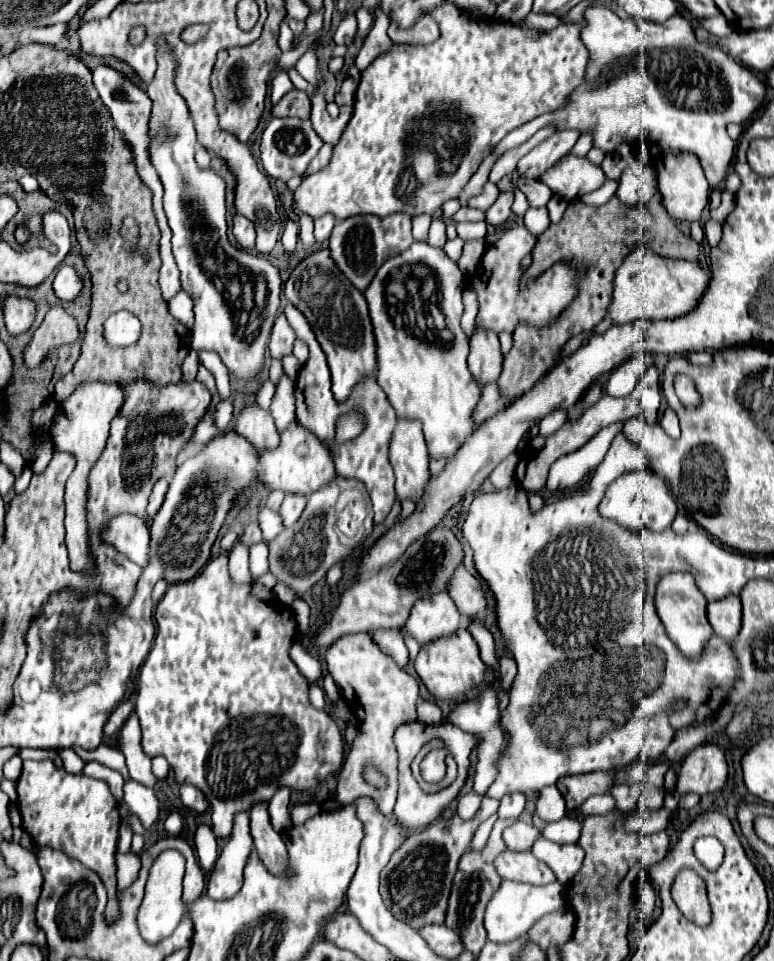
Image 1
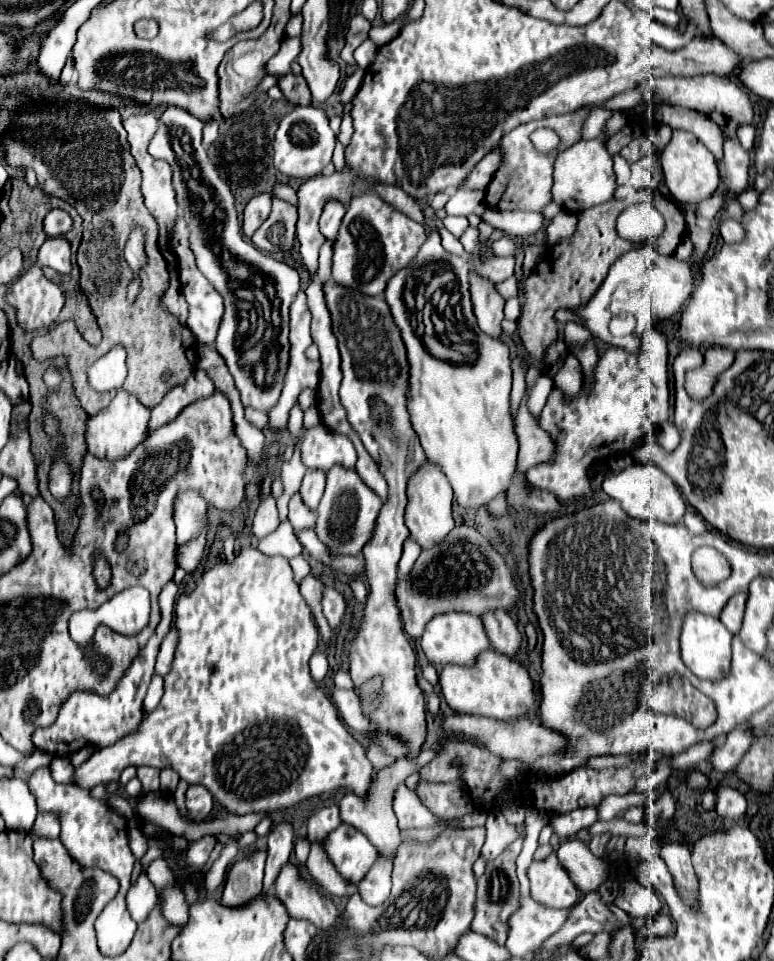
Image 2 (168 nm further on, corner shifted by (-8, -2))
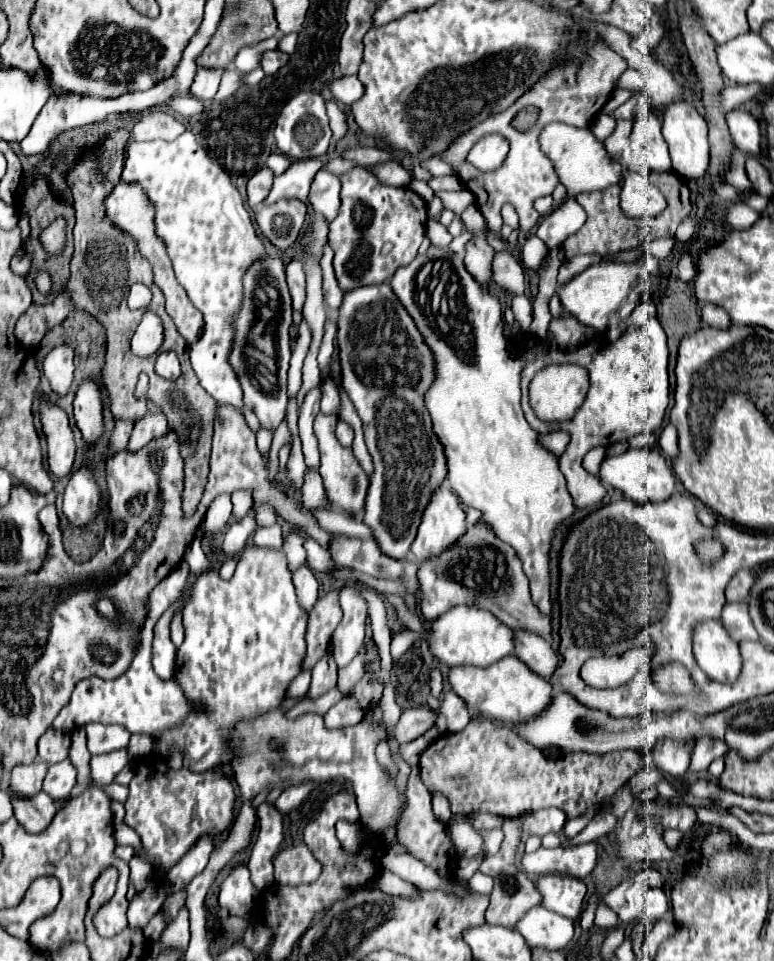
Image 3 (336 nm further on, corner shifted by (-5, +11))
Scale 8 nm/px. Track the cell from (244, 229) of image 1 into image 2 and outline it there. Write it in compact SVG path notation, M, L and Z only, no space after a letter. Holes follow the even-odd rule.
M257 194L253 196L245 206L245 218L243 218L243 234L247 238L253 236L253 232L267 220L271 212L271 194Z

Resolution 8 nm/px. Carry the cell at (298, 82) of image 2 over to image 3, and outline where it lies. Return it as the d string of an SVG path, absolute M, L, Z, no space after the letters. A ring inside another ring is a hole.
M276 49L276 51L264 53L260 65L262 65L262 69L266 71L266 75L274 75L274 73L278 73L288 61L290 61L290 57L288 57L286 53L282 53L280 49Z

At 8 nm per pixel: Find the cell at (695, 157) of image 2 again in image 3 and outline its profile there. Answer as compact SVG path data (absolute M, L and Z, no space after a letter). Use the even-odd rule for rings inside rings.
M672 103L662 113L662 135L668 143L672 171L682 179L702 179L710 163L710 145L708 145L708 125L698 115L698 111L688 103Z

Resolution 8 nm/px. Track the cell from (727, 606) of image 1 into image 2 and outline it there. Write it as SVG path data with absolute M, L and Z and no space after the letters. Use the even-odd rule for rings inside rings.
M739 592L739 594L729 598L729 602L725 604L725 608L721 612L721 622L727 626L727 630L731 634L737 634L737 628L741 628L741 620L743 620L743 612L745 612L745 602L747 602L747 594Z

